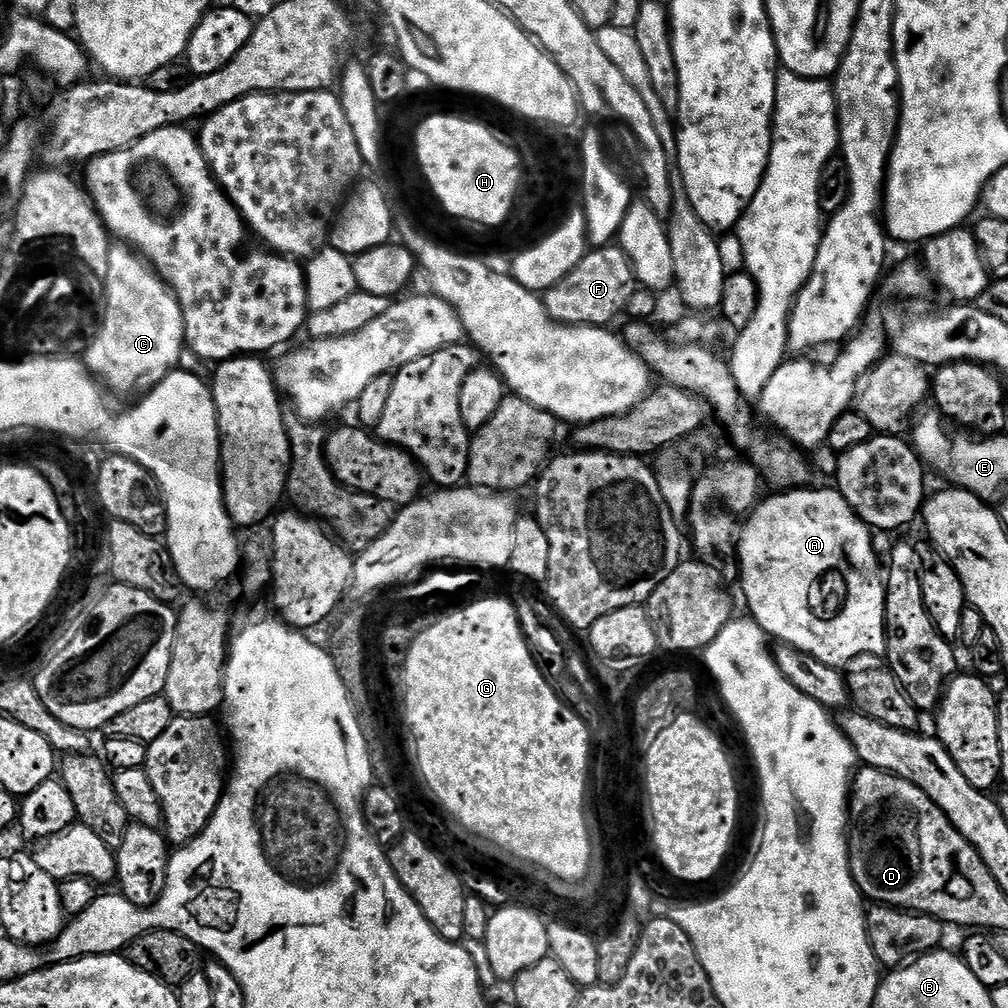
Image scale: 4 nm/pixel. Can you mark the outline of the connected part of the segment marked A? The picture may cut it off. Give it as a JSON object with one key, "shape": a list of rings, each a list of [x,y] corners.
{"shape":[[[832,486],[829,488],[793,488],[783,494],[772,494],[767,498],[761,499],[747,513],[740,529],[739,537],[736,541],[736,559],[738,561],[738,577],[740,576],[740,588],[744,591],[744,600],[748,603],[751,619],[756,621],[756,625],[764,631],[764,635],[781,645],[797,648],[814,658],[818,662],[826,662],[826,666],[831,668],[843,669],[844,664],[851,665],[858,661],[862,656],[880,658],[888,651],[888,632],[884,628],[884,593],[886,591],[886,576],[882,571],[882,560],[876,557],[876,548],[872,545],[873,529],[869,528],[855,510],[842,498],[842,494]]]}

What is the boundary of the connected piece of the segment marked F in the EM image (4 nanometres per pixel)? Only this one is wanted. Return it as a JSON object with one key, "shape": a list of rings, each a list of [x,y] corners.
{"shape":[[[618,246],[593,247],[555,286],[543,293],[544,308],[559,324],[611,325],[616,315],[623,313],[630,302],[630,294],[637,290],[636,275],[630,258]]]}

